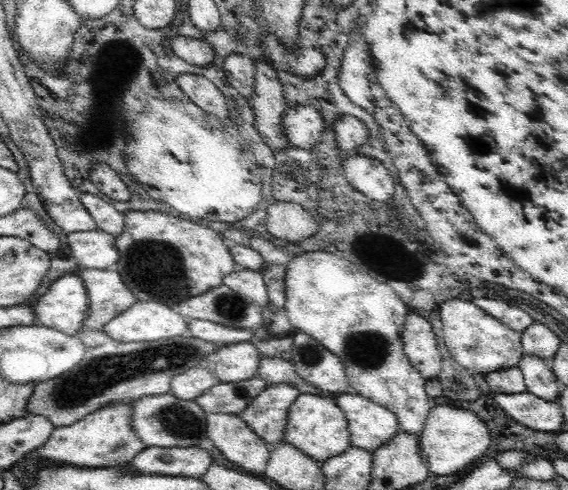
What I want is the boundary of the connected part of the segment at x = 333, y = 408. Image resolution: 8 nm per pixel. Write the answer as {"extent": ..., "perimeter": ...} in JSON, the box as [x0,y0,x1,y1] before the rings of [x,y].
{"extent":[284,394,352,463],"perimeter":[[[300,394],[290,406],[284,442],[292,444],[294,448],[302,451],[302,454],[322,463],[341,455],[352,446],[348,418],[330,395]]]}

